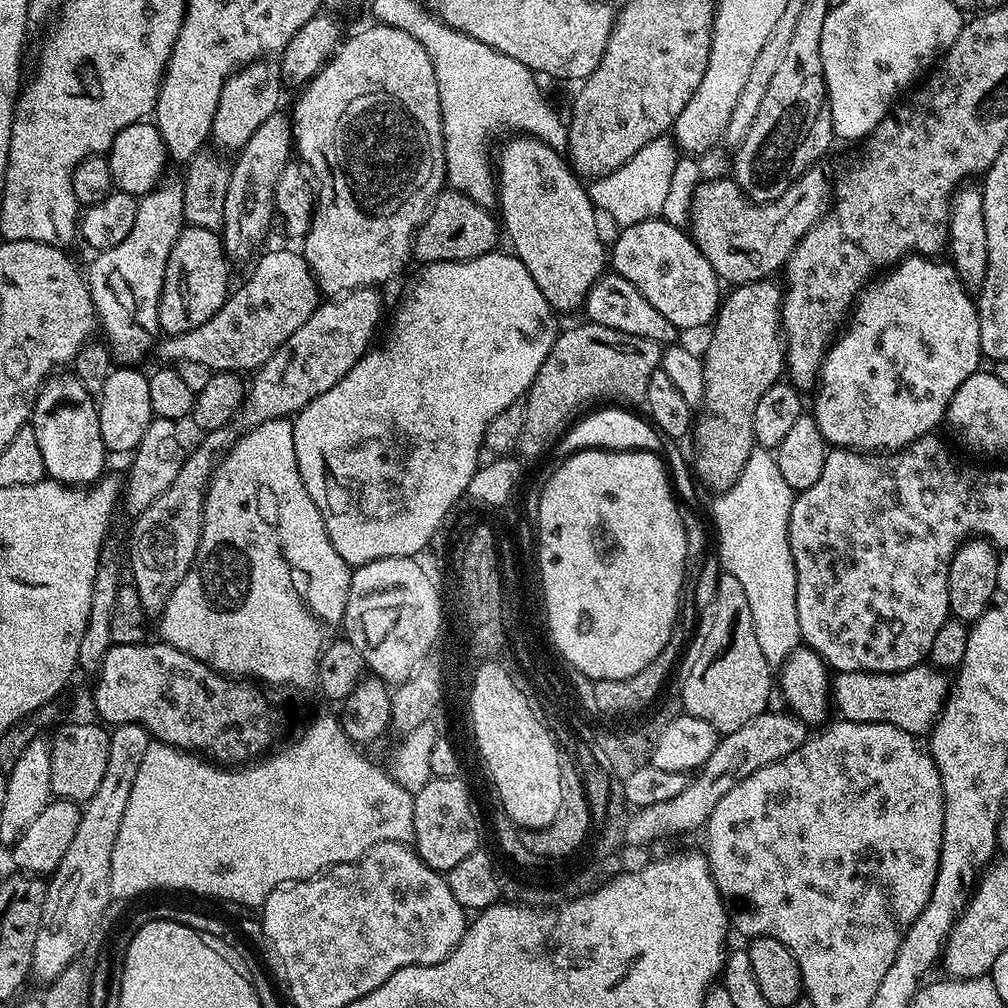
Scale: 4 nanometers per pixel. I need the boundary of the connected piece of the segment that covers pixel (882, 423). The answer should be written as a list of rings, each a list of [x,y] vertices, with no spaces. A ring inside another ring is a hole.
[[[905,256],[898,264],[893,264],[883,274],[864,285],[863,292],[856,298],[856,303],[850,313],[850,319],[846,327],[837,335],[836,339],[828,345],[824,361],[820,367],[820,378],[814,389],[816,401],[810,404],[810,414],[816,419],[818,430],[822,430],[825,441],[832,448],[850,448],[858,452],[869,454],[887,454],[898,452],[900,449],[912,444],[915,440],[921,440],[929,435],[941,423],[945,423],[948,407],[954,398],[954,394],[966,378],[970,378],[976,372],[981,371],[982,353],[980,350],[980,313],[975,299],[970,297],[969,289],[964,287],[960,276],[952,268],[951,263],[940,261],[940,258],[926,256]]]

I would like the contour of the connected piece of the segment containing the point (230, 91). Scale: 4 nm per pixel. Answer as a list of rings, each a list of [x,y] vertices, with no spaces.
[[[253,62],[237,68],[228,81],[222,86],[222,94],[218,98],[218,110],[212,123],[211,143],[217,149],[232,148],[239,150],[250,142],[250,136],[278,111],[280,105],[280,65],[276,62]]]

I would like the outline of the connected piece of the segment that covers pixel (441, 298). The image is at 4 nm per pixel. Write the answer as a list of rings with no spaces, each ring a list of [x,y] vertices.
[[[493,250],[473,260],[462,262],[434,262],[423,265],[416,276],[416,281],[408,288],[404,301],[396,308],[396,317],[392,320],[392,337],[381,348],[373,347],[364,353],[360,360],[338,382],[338,386],[330,386],[326,394],[318,394],[314,402],[310,402],[301,412],[296,413],[292,429],[294,430],[294,454],[298,458],[298,474],[302,474],[302,482],[320,508],[322,522],[326,526],[326,534],[330,542],[334,542],[334,550],[342,554],[349,566],[357,566],[375,559],[391,556],[415,557],[436,536],[440,523],[448,516],[448,511],[456,504],[456,499],[467,493],[468,483],[475,474],[482,457],[486,426],[502,410],[517,403],[527,393],[534,382],[538,370],[542,370],[542,362],[546,362],[546,354],[550,354],[550,346],[554,346],[558,335],[556,328],[557,313],[553,312],[550,302],[542,298],[542,290],[530,278],[530,270],[522,266],[522,262],[514,254],[507,251]]]

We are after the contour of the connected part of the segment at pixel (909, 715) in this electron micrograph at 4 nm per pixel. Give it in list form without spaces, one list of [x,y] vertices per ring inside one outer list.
[[[927,663],[907,668],[901,672],[836,672],[830,684],[830,700],[841,713],[843,719],[859,724],[889,724],[898,730],[913,732],[916,736],[923,737],[931,733],[932,727],[940,717],[944,702],[948,699],[950,680],[943,671],[933,668]]]

